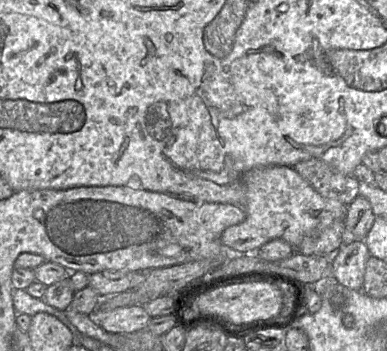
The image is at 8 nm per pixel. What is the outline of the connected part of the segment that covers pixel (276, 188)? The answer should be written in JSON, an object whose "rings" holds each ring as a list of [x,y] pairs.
{"rings":[[[273,165],[255,168],[243,175],[242,184],[245,189],[243,209],[246,218],[243,222],[226,228],[221,235],[222,244],[234,254],[253,254],[262,245],[273,239],[285,240],[296,249],[315,228],[328,226],[335,220],[345,220],[347,215],[347,205],[321,196],[293,167]]]}

